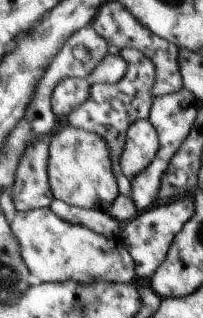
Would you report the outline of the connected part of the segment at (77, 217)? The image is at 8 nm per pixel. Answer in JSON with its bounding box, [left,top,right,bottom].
[49,199,119,237]

